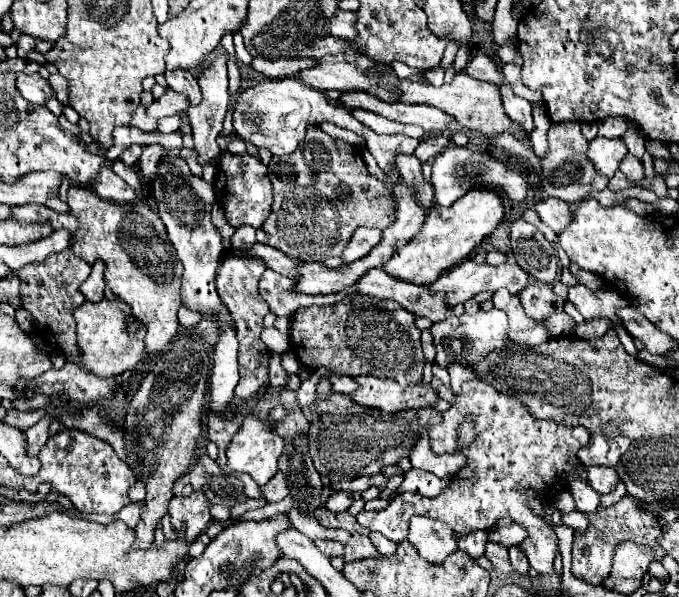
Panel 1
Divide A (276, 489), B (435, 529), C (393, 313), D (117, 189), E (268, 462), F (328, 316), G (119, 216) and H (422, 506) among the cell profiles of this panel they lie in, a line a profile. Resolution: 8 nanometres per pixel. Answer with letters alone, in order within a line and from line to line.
A
B
C F
D
E
G
H

